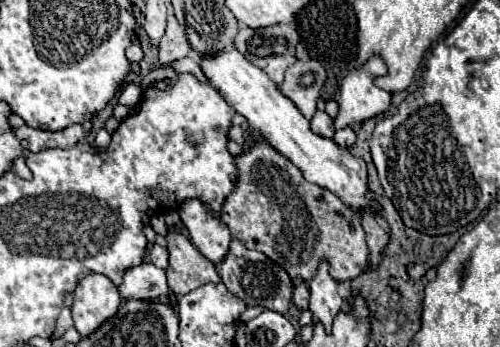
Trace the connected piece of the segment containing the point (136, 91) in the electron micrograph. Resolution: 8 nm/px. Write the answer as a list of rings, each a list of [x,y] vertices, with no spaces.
[[[127,84],[123,88],[121,96],[119,96],[119,104],[123,104],[123,106],[135,106],[139,102],[141,94],[143,94],[143,90],[141,90],[139,84]]]

